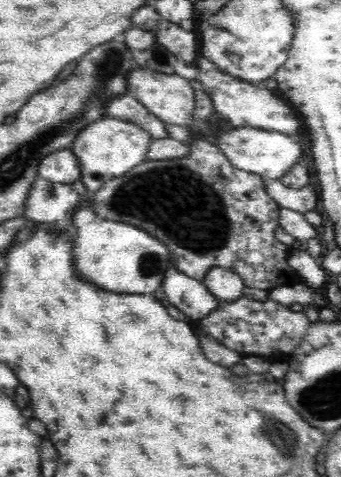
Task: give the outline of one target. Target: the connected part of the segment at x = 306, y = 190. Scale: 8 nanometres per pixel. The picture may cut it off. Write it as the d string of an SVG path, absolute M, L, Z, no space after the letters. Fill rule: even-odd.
M265 179L265 190L281 208L292 209L302 214L313 211L319 201L319 195L311 184L302 188L290 188L280 180Z

